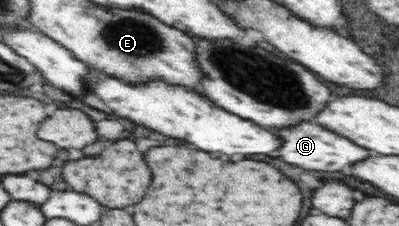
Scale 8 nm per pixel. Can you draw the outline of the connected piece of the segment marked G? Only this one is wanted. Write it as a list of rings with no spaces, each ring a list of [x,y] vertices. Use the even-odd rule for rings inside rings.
[[[304,120],[294,127],[280,127],[274,131],[274,135],[282,141],[278,149],[278,157],[294,167],[302,169],[312,169],[312,171],[338,171],[346,163],[360,161],[370,155],[369,150],[358,147],[356,142],[350,141],[345,137],[328,131],[325,127],[316,125],[315,121]]]

